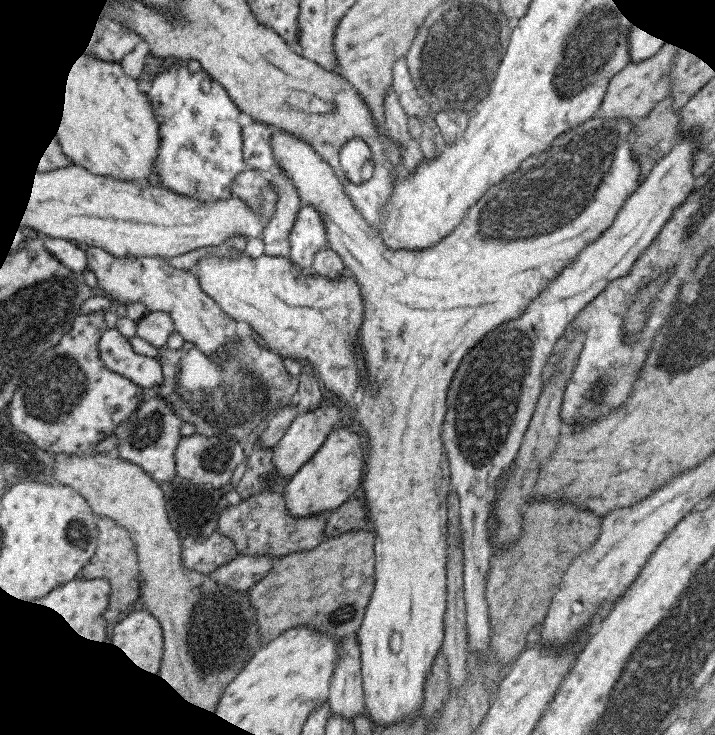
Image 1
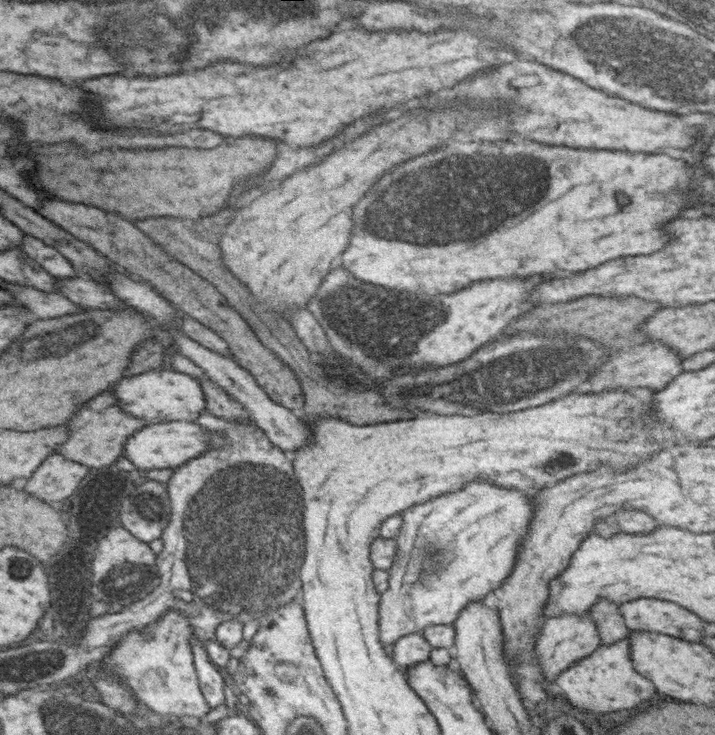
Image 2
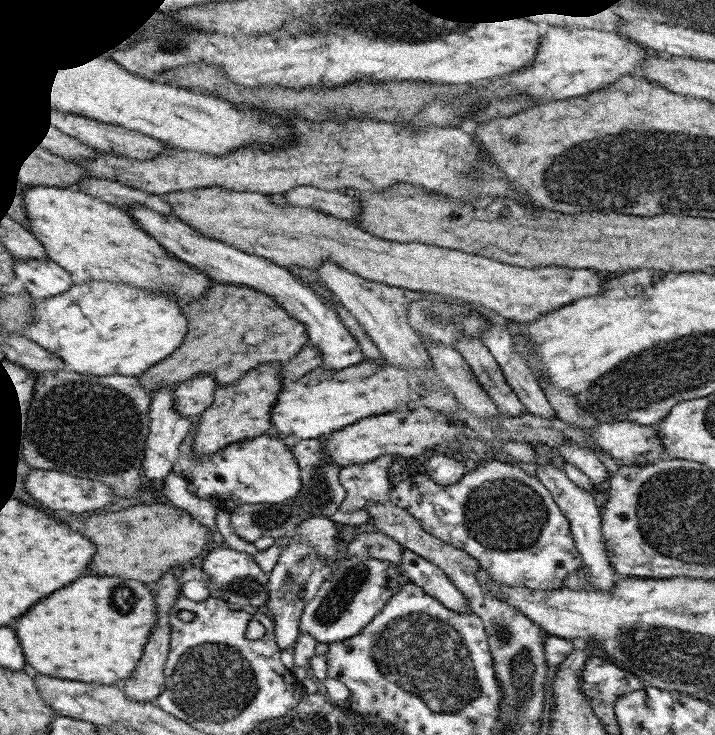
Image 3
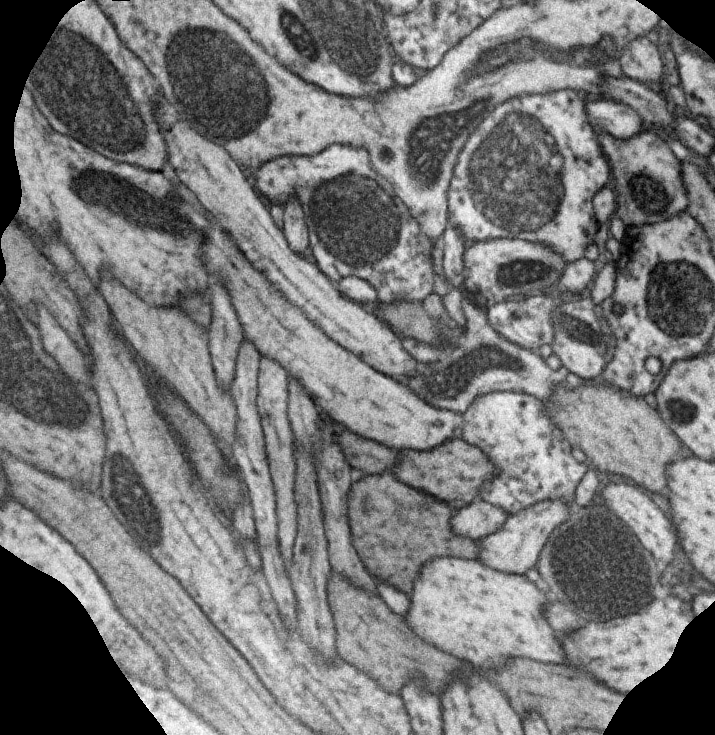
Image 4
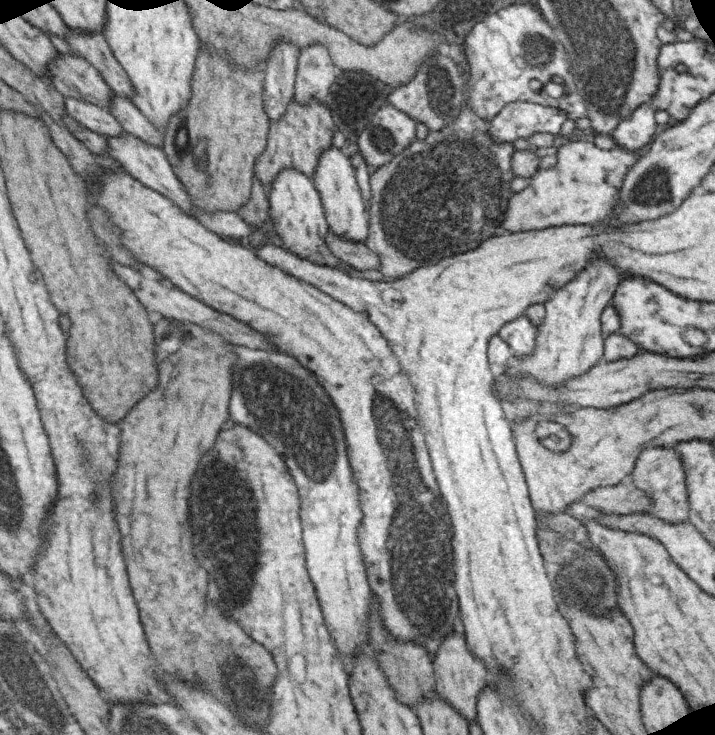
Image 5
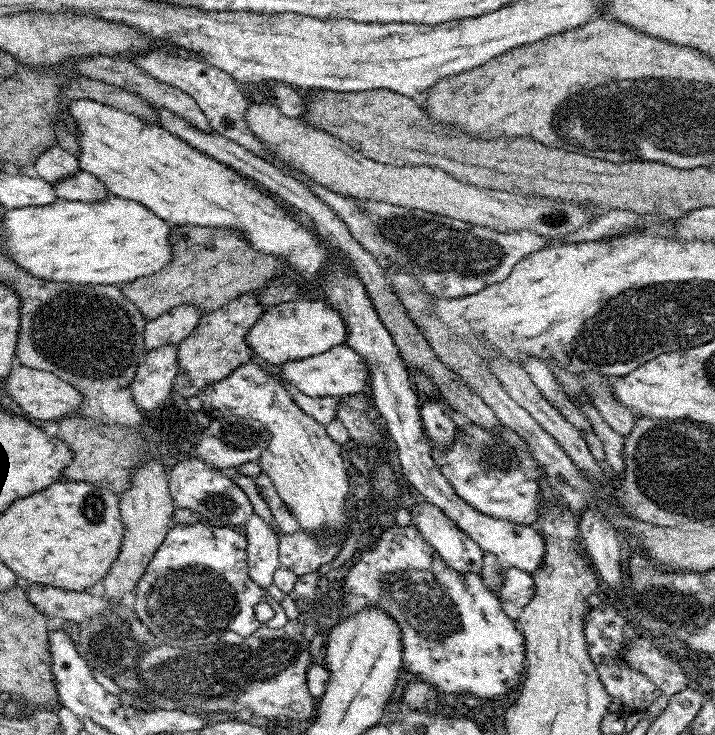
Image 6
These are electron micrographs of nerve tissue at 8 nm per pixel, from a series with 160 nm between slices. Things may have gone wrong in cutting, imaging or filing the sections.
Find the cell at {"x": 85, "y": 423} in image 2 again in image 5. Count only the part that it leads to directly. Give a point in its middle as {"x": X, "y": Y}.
{"x": 297, "y": 139}

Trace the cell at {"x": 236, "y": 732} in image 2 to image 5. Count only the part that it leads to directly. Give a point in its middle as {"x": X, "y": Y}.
{"x": 635, "y": 130}

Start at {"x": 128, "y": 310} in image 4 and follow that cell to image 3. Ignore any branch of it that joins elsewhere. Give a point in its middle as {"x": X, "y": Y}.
{"x": 289, "y": 236}

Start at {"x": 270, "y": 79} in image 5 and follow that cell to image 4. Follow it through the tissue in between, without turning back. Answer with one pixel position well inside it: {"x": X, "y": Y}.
{"x": 479, "y": 519}

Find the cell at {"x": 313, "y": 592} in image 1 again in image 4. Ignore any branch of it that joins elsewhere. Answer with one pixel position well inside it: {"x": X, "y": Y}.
{"x": 396, "y": 530}

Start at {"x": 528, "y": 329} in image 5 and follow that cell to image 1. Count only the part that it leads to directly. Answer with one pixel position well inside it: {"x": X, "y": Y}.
{"x": 307, "y": 235}

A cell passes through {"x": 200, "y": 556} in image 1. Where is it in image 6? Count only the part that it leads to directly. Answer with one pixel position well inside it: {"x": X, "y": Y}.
{"x": 153, "y": 381}

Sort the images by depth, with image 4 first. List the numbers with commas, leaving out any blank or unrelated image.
4, 3, 6, 1, 5, 2

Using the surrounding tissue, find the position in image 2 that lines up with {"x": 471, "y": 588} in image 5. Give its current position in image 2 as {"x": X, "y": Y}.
{"x": 609, "y": 402}

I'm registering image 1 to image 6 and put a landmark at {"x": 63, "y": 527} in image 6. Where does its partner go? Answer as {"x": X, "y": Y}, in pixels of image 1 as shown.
{"x": 50, "y": 534}

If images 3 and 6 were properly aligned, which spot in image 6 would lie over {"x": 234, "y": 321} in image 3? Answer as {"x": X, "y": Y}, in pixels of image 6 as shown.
{"x": 244, "y": 239}

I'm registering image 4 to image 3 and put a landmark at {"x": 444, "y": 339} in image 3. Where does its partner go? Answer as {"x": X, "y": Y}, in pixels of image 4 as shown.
{"x": 282, "y": 389}

